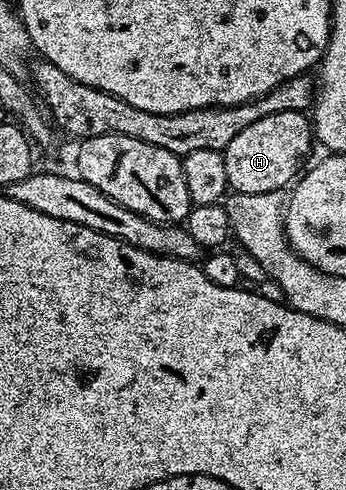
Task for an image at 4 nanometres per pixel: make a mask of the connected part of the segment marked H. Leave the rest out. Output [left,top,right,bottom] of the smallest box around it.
[222,110,314,194]

